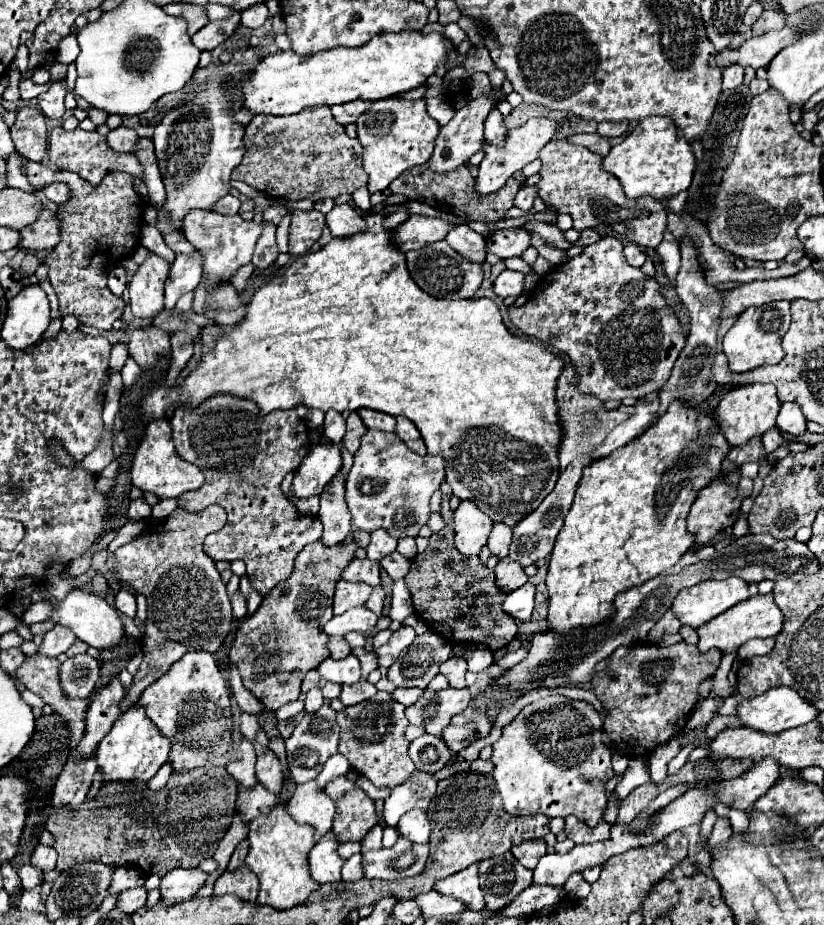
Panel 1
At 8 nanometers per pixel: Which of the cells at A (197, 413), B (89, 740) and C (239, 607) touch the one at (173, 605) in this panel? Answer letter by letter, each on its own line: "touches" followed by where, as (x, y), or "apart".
A: touches (211, 532)
B: touches (120, 702)
C: touches (231, 609)

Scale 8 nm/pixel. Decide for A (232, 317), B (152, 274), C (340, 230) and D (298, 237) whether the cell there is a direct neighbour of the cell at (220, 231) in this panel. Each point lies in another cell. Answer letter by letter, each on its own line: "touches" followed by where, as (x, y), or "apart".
A: touches (214, 286)
B: apart
C: apart
D: apart

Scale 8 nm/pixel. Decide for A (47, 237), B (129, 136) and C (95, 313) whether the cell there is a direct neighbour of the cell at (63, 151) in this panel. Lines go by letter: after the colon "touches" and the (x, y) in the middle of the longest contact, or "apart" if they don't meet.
A: apart
B: touches (114, 149)
C: touches (89, 181)

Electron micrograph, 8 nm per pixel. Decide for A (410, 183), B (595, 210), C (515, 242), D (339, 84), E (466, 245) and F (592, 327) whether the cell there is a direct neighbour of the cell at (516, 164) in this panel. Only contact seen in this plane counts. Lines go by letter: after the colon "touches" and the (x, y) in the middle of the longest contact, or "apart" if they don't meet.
A: touches (496, 191)
B: touches (544, 147)
C: apart
D: apart
E: apart
F: apart

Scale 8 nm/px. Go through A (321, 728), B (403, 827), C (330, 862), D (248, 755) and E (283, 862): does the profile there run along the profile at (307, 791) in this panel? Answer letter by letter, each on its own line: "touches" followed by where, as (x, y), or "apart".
A: touches (305, 782)
B: apart
C: touches (323, 835)
D: apart
E: touches (300, 822)

